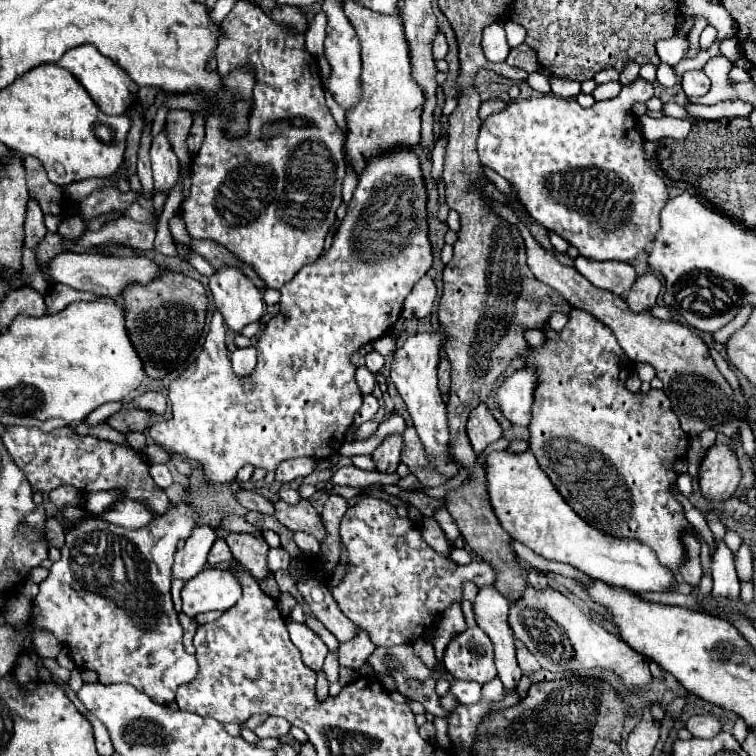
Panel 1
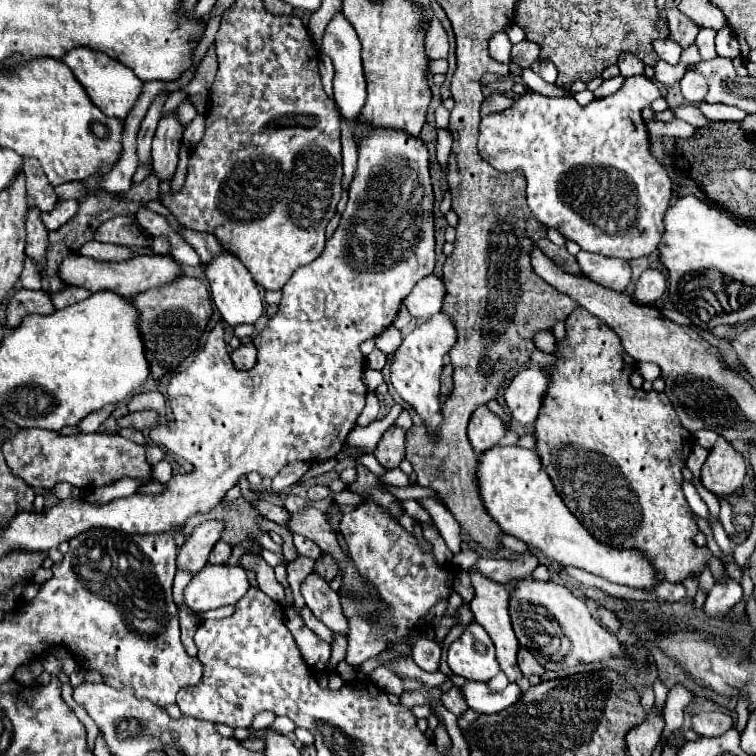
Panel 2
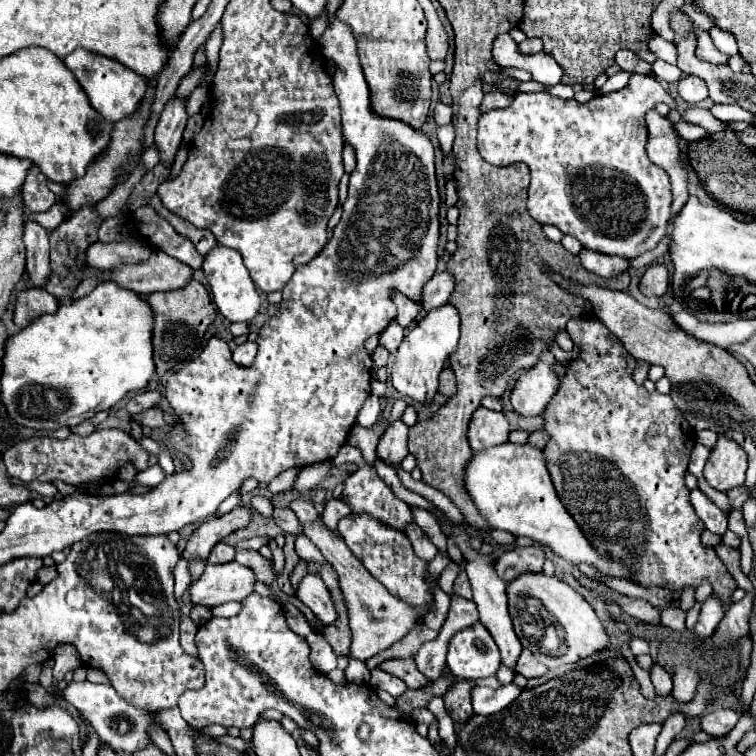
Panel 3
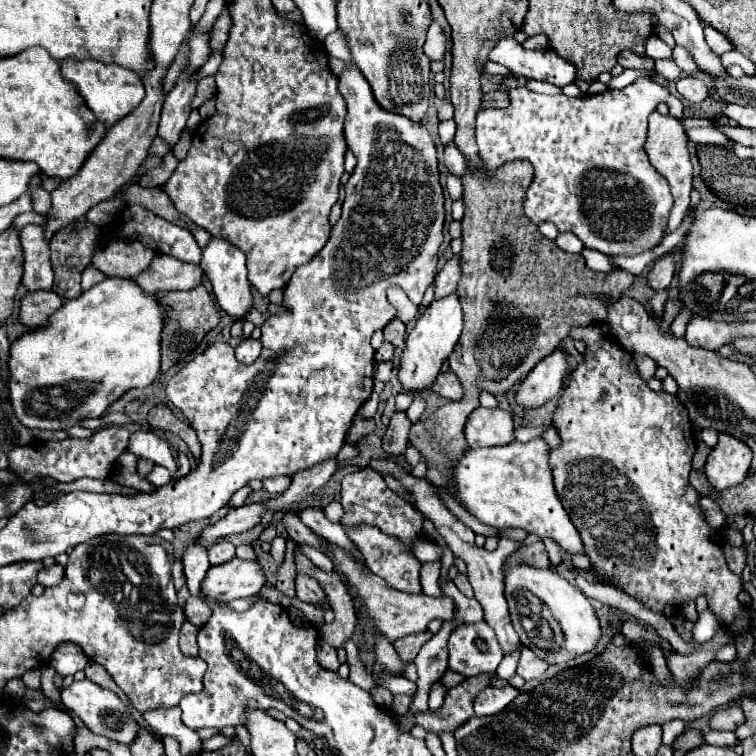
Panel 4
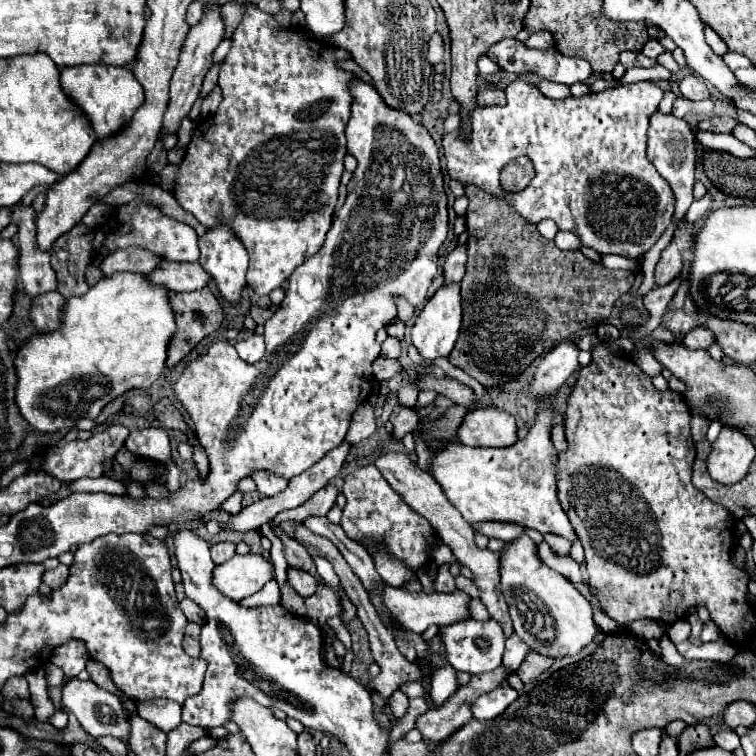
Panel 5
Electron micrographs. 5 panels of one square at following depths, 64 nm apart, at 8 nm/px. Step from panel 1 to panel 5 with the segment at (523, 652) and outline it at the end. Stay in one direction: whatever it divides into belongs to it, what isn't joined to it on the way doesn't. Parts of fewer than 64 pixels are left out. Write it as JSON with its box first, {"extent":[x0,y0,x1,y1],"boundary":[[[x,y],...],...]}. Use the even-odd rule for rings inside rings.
{"extent":[516,652,554,682],"boundary":[[[530,652],[524,662],[520,664],[520,668],[516,670],[520,680],[522,682],[532,682],[534,678],[538,678],[546,668],[550,668],[554,662],[554,658],[548,658],[548,656],[542,656],[542,654],[536,654],[536,652]]]}

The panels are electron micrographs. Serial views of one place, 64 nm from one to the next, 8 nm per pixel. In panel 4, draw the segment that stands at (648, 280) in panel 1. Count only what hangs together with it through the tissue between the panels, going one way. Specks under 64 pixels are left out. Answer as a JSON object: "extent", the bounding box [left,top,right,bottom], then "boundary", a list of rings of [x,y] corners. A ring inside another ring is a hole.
{"extent":[648,252,676,290],"boundary":[[[668,252],[662,258],[656,260],[654,268],[648,274],[648,286],[654,290],[664,290],[670,286],[672,278],[676,274],[676,262],[674,262],[674,254]]]}

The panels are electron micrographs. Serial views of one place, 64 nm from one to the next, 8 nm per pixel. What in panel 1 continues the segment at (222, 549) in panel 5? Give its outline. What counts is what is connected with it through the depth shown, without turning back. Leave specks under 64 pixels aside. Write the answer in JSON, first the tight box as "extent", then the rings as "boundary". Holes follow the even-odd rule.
{"extent":[208,540,232,566],"boundary":[[[216,540],[212,550],[210,550],[210,556],[208,556],[208,564],[214,566],[214,564],[222,564],[222,562],[230,562],[232,560],[232,552],[228,548],[228,544],[224,540]]]}

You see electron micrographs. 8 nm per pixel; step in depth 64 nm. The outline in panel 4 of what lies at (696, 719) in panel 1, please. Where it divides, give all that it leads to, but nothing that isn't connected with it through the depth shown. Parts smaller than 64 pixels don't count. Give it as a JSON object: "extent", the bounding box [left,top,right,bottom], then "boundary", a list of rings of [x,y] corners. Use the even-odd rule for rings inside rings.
{"extent":[710,702,746,730],"boundary":[[[736,702],[736,704],[728,706],[728,708],[718,710],[718,712],[712,716],[710,726],[712,726],[714,730],[734,730],[734,728],[740,726],[744,720],[746,720],[744,710],[742,710],[740,702]]]}

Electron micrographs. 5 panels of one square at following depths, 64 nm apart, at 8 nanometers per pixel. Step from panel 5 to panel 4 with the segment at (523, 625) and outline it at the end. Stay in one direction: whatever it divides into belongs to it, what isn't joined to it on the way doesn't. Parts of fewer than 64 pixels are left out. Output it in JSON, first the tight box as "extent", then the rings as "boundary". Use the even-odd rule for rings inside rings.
{"extent":[504,564,602,664],"boundary":[[[530,564],[506,566],[504,584],[512,626],[522,646],[530,648],[538,658],[550,664],[566,662],[592,650],[600,640],[602,628],[592,604],[556,570],[544,570]]]}

